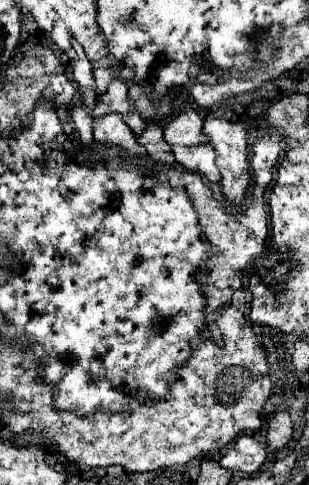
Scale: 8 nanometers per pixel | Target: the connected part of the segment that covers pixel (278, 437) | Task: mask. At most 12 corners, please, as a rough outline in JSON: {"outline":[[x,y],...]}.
{"outline":[[287,411],[267,419],[267,445],[281,449],[289,443],[293,425]]}

